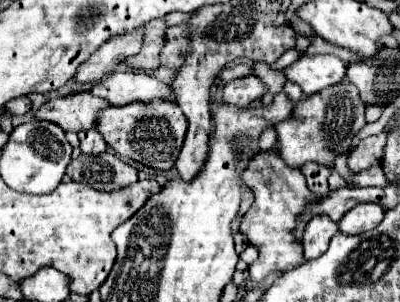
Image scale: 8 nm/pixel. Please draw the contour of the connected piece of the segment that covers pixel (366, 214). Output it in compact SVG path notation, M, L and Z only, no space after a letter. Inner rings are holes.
M361 203L343 215L343 219L339 221L339 229L345 235L359 235L359 233L375 229L381 223L381 219L383 219L381 207L377 207L375 203L371 205Z

